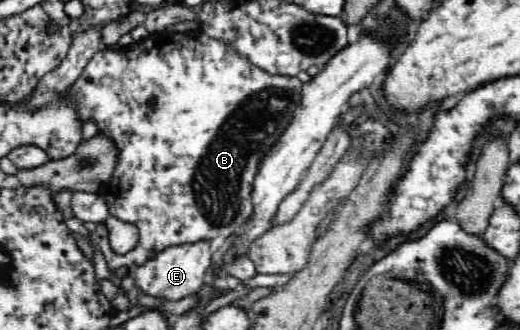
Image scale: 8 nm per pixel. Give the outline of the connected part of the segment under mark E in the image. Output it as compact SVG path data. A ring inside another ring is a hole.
M200 239L194 242L173 244L160 249L150 260L132 271L140 294L177 301L186 297L196 296L207 281L211 269L212 252L210 239Z

